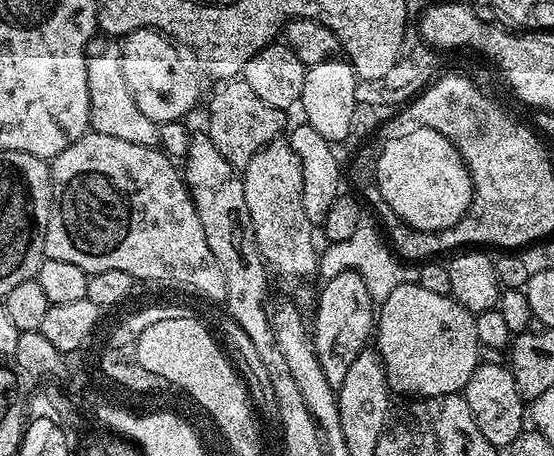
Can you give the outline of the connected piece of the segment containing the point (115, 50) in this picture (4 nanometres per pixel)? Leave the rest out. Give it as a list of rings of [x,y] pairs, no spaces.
[[[97,37],[92,40],[87,52],[86,81],[90,89],[90,127],[106,137],[118,137],[122,141],[134,141],[134,145],[146,145],[159,148],[160,128],[150,121],[134,101],[126,81],[120,77],[122,57],[120,43],[108,37]]]

